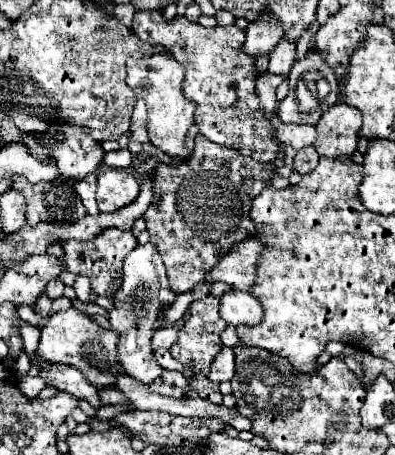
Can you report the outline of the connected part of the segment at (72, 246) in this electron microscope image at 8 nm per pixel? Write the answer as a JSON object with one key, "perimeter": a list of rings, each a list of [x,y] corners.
{"perimeter":[[[107,228],[99,236],[87,242],[77,242],[77,240],[67,240],[63,244],[65,250],[65,266],[73,274],[87,276],[91,280],[91,288],[97,296],[107,296],[113,300],[113,292],[109,290],[111,282],[115,280],[115,272],[121,270],[123,258],[137,246],[137,240],[133,238],[131,232],[119,230],[119,228]]]}

